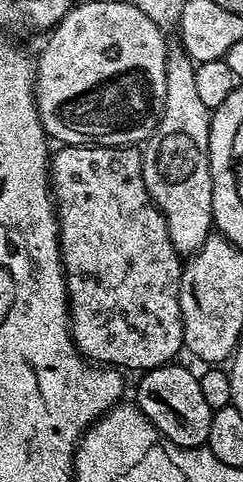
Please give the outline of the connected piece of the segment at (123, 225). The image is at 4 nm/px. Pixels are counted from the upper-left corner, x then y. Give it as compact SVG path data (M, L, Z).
M62 145L61 150L52 155L51 158L51 189L55 199L55 209L57 211L57 229L61 232L61 264L65 267L65 283L67 284L67 294L69 295L69 333L73 336L73 342L77 345L78 350L88 361L94 364L104 364L110 368L124 368L126 371L137 370L136 372L144 372L146 370L153 370L156 366L167 366L174 361L173 358L177 353L182 353L185 337L183 336L183 320L181 319L181 305L179 304L179 288L181 287L181 272L183 269L182 255L177 253L177 249L171 244L171 236L169 229L165 223L165 218L161 215L160 210L153 205L145 181L141 175L141 150L137 148L130 148L127 146L67 146Z

